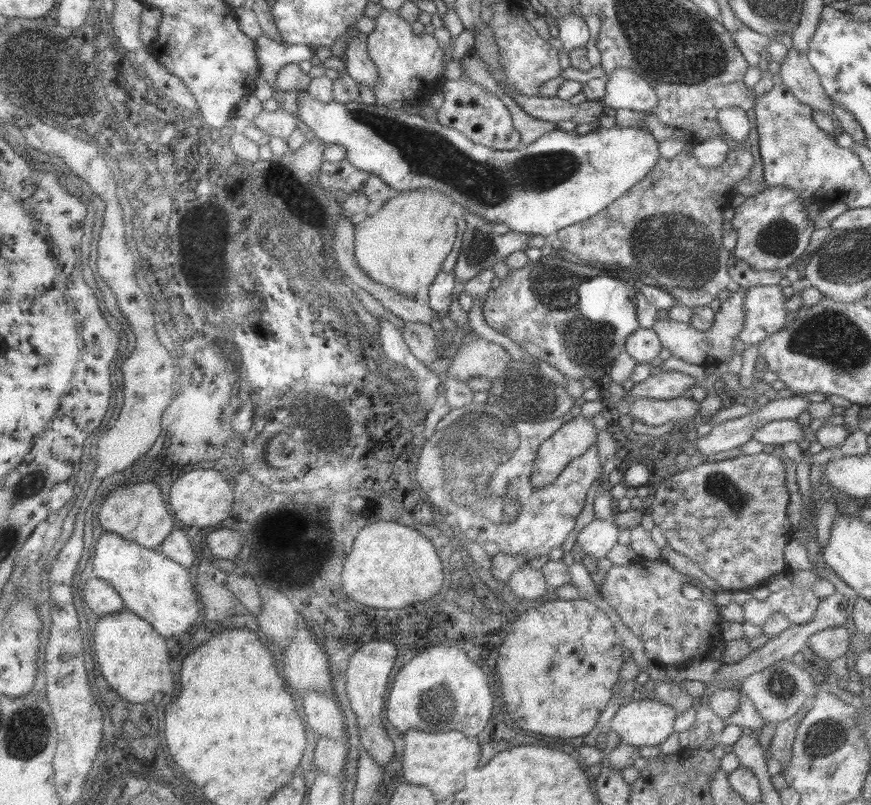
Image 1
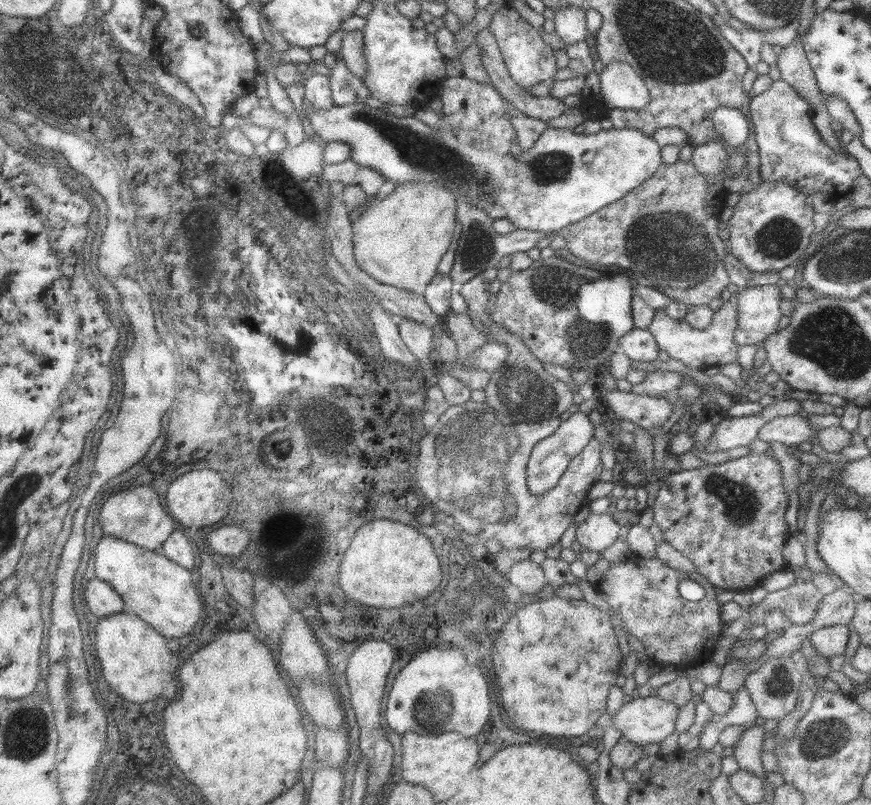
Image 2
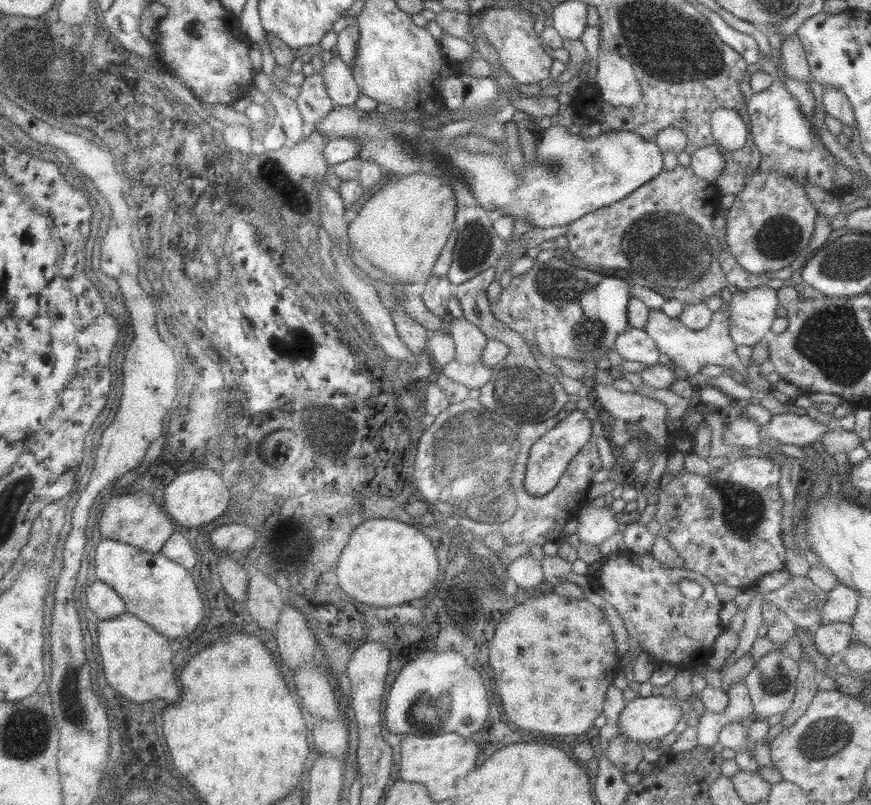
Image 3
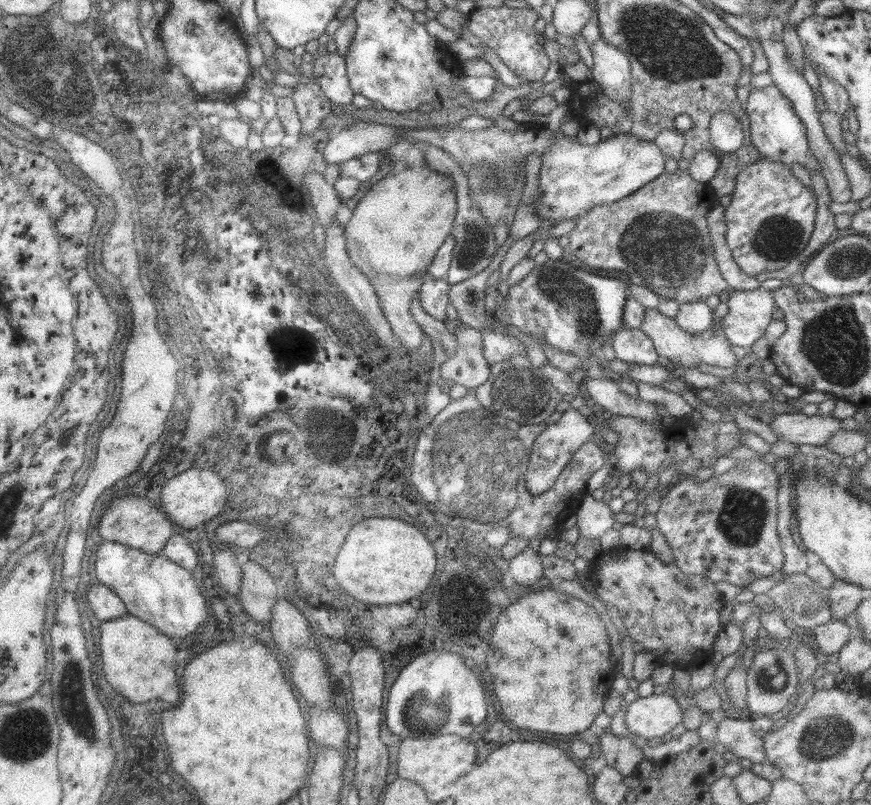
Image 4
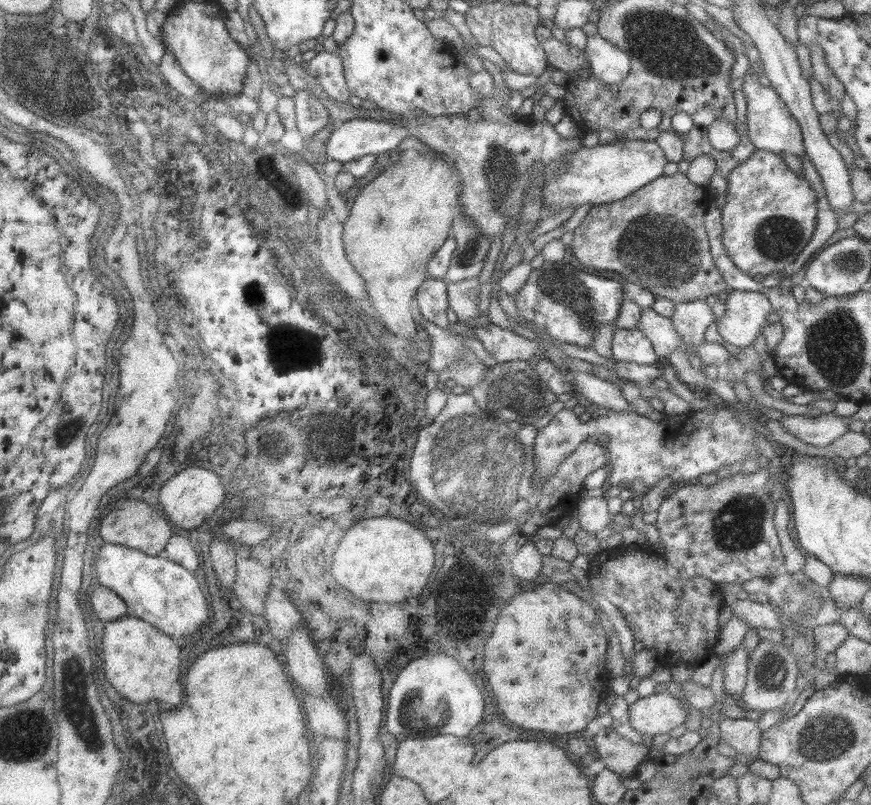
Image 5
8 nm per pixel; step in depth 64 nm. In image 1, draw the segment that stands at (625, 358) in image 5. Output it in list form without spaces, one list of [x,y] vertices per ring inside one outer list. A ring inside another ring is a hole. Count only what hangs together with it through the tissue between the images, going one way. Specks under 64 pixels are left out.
[[[638,328],[627,339],[625,351],[636,360],[637,364],[651,363],[664,356],[663,346],[654,329]]]

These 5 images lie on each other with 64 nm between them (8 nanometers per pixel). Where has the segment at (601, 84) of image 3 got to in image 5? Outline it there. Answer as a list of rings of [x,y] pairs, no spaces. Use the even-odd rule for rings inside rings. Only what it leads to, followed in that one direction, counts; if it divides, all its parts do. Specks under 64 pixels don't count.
[[[598,34],[587,36],[585,54],[590,57],[590,72],[608,86],[618,86],[629,75],[630,56]]]

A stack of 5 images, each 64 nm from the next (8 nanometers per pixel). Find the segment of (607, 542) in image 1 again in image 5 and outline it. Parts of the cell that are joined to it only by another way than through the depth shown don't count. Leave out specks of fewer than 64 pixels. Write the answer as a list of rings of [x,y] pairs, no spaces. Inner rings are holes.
[[[606,496],[582,497],[578,503],[578,522],[580,529],[590,534],[612,526],[613,516],[606,505]]]

